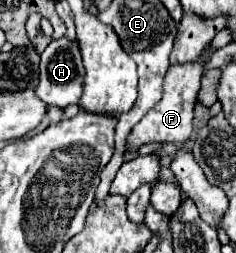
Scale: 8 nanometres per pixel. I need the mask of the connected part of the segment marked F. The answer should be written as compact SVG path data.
M203 56L195 60L193 64L183 64L183 66L171 66L165 84L163 84L163 98L147 112L147 116L131 130L131 136L127 136L127 150L129 152L139 152L141 146L145 144L161 144L161 142L173 142L173 144L183 144L193 130L193 108L197 102L197 92L199 92L199 80L203 74Z

